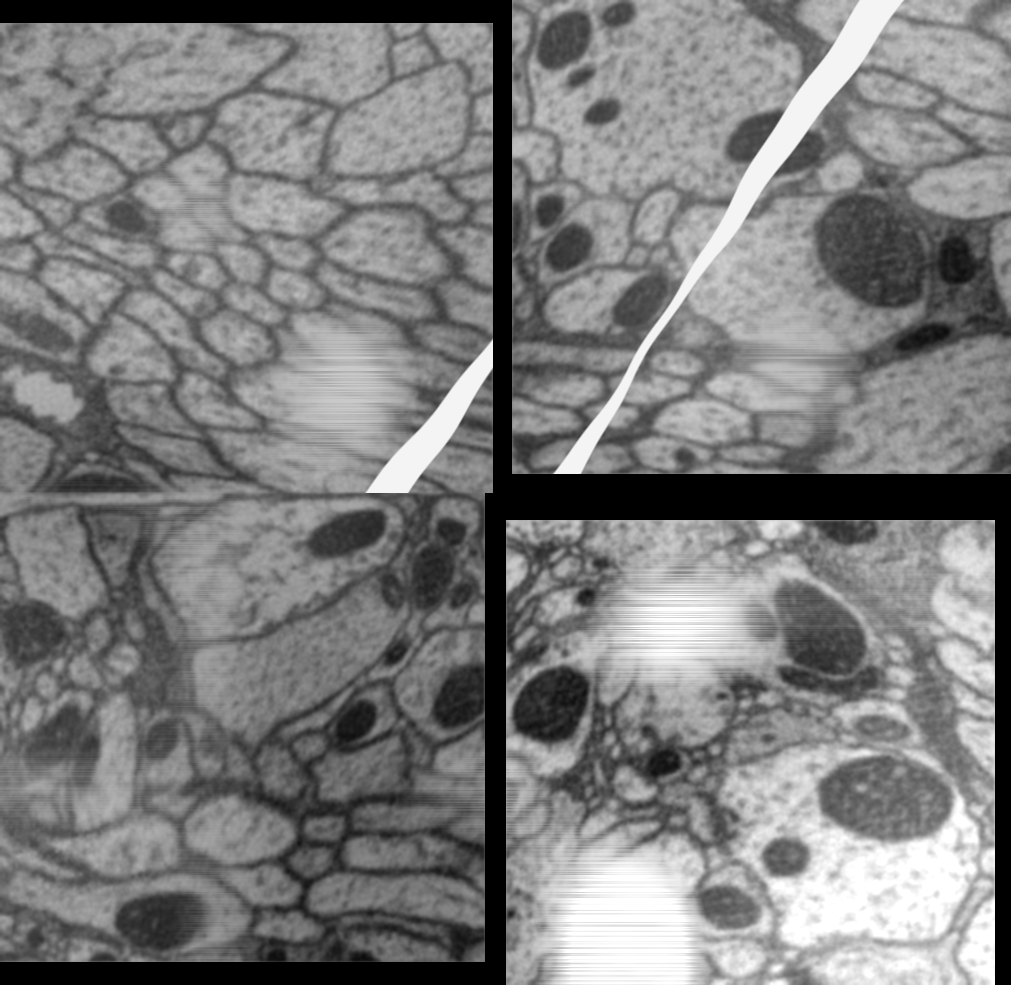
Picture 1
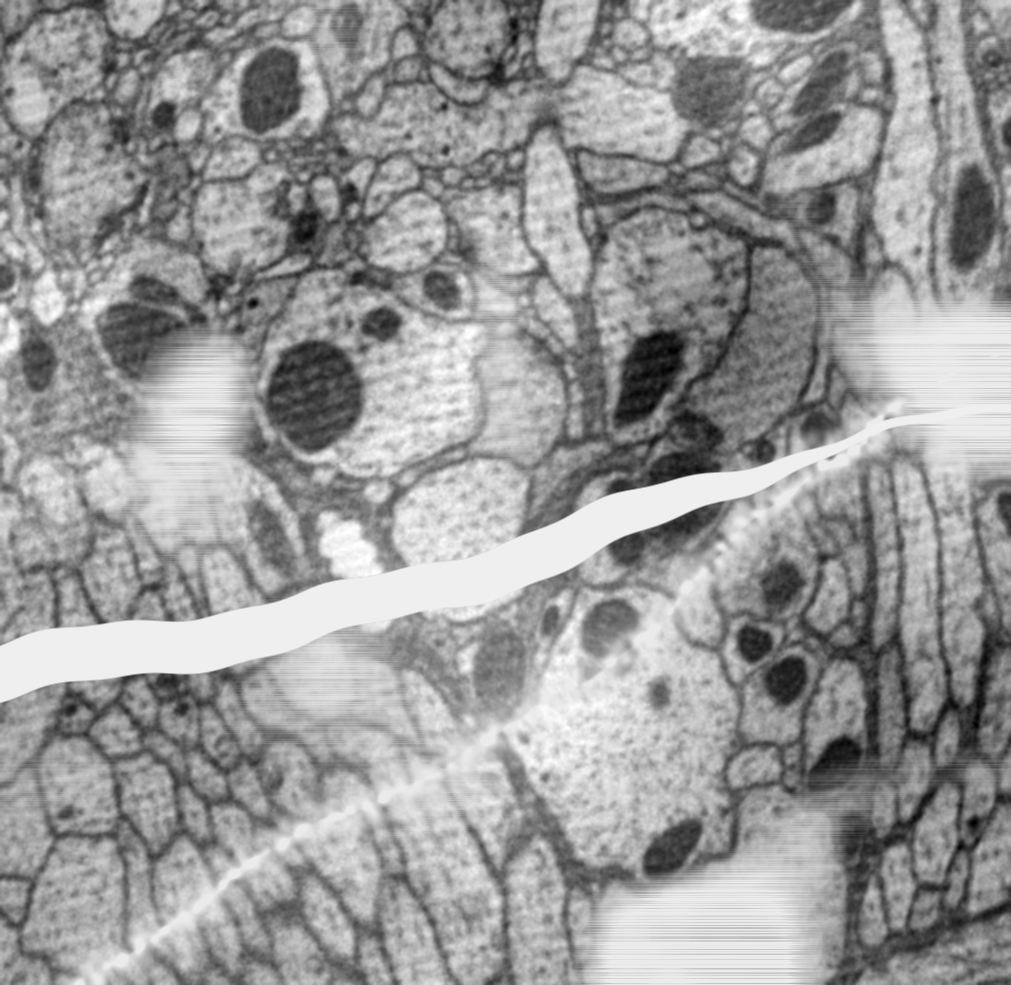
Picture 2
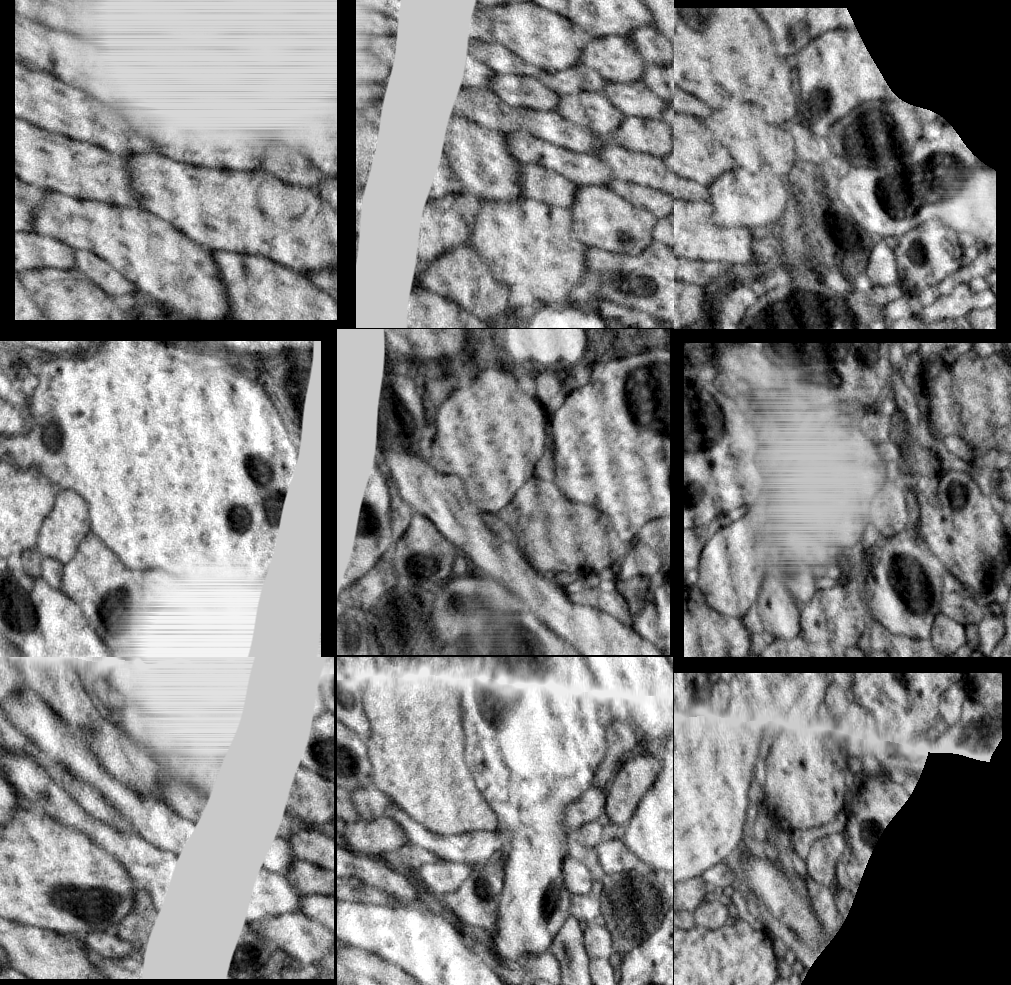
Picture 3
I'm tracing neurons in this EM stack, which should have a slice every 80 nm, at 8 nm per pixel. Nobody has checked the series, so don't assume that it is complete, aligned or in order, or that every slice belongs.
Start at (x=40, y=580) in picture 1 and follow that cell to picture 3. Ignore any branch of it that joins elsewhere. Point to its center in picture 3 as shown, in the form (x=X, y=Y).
(x=699, y=812)

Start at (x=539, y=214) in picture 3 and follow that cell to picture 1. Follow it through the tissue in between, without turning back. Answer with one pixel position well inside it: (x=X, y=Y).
(x=123, y=353)

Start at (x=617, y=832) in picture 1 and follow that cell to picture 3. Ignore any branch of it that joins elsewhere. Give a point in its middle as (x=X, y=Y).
(x=777, y=609)

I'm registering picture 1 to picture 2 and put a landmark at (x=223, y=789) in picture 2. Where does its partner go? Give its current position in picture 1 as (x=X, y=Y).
(x=236, y=273)

